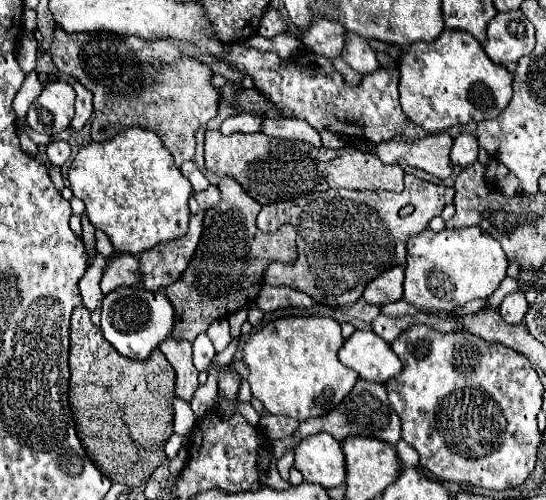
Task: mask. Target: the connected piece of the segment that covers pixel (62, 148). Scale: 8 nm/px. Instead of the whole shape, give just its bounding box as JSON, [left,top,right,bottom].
[47,140,69,166]

